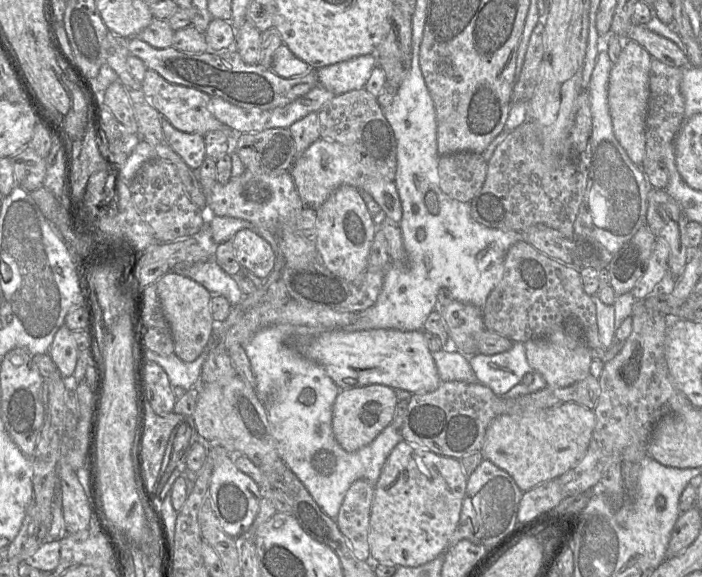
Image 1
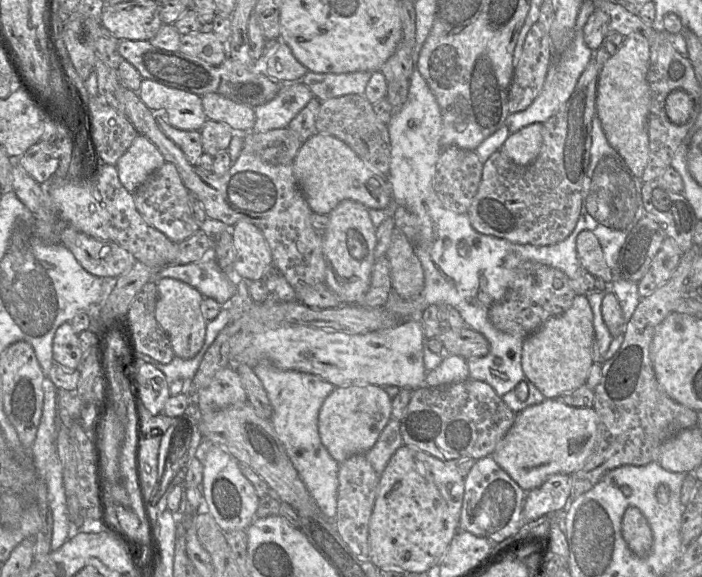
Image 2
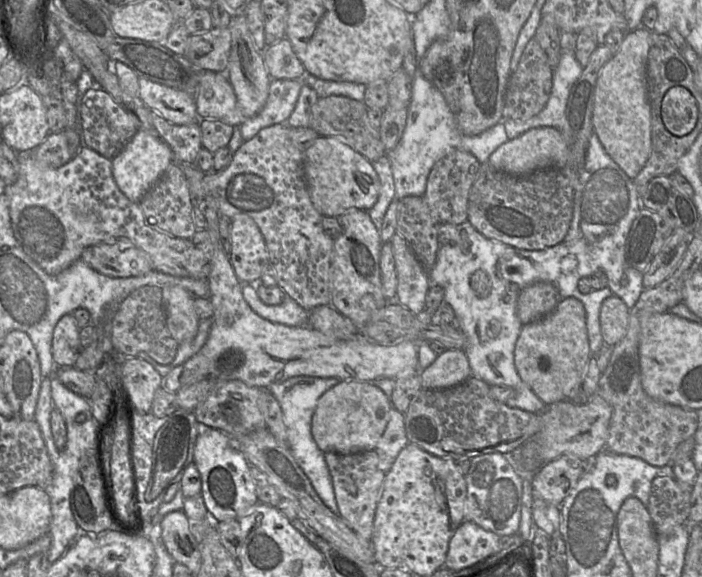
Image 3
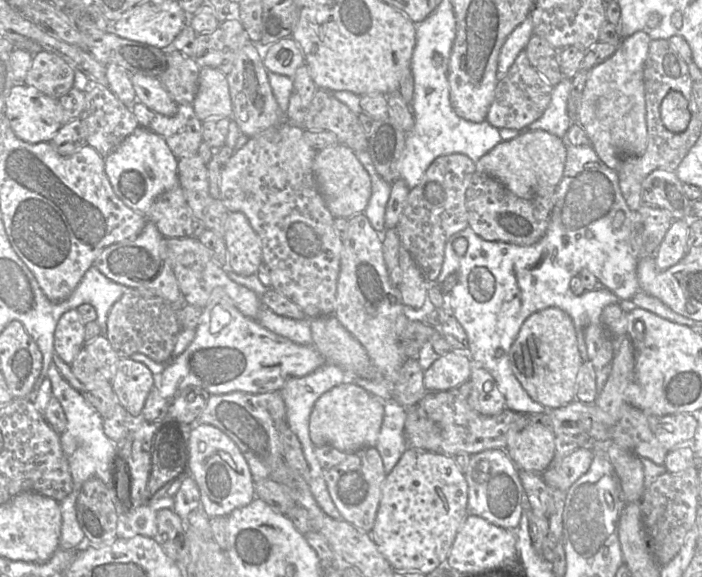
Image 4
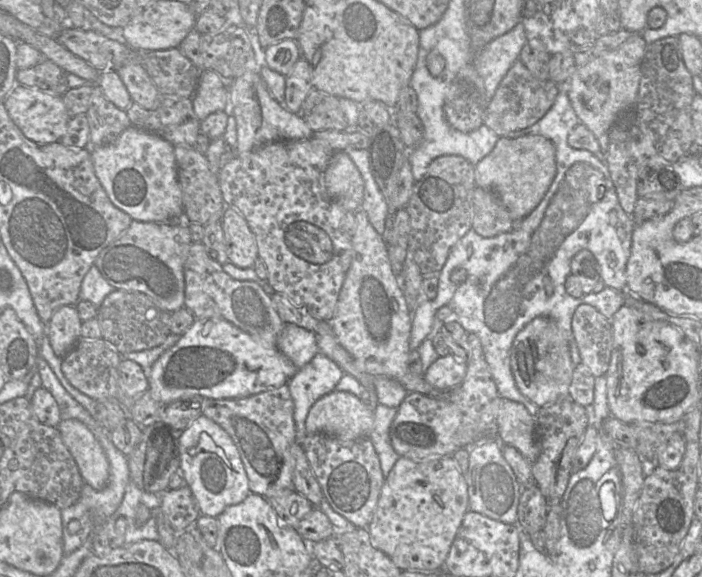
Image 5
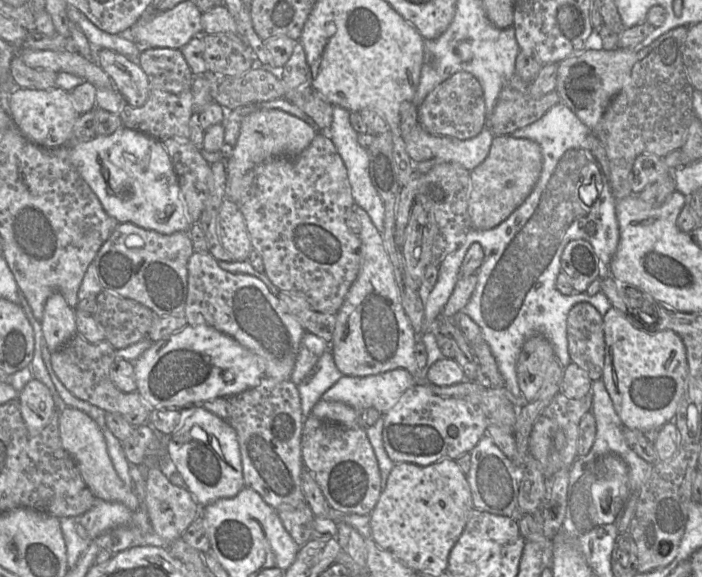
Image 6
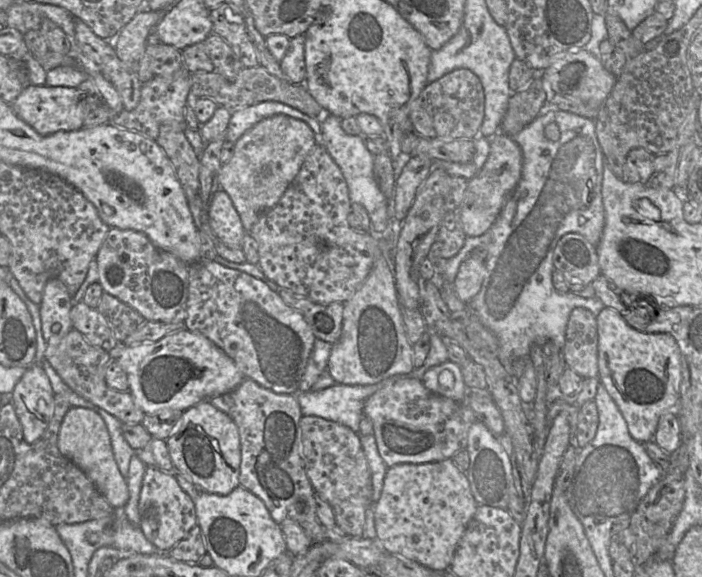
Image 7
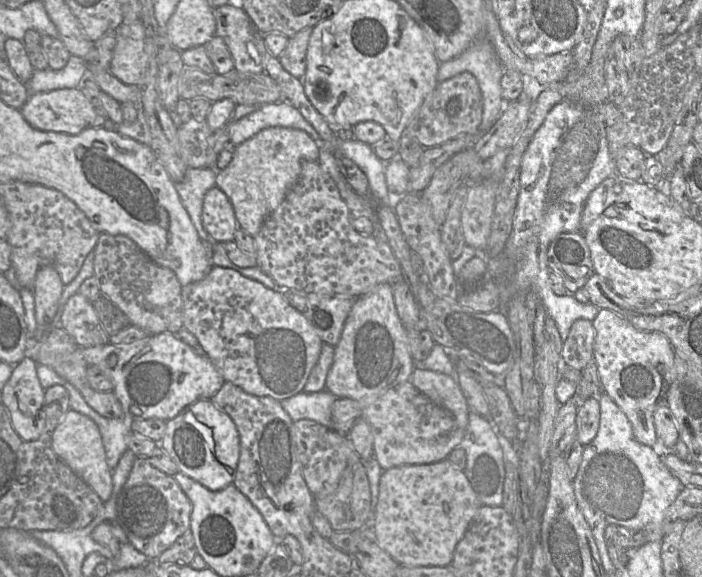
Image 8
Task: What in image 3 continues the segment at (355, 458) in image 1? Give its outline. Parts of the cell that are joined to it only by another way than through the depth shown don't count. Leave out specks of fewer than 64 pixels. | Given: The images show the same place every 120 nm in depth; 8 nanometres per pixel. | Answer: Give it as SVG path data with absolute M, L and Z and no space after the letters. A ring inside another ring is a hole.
M307 376L291 377L281 383L273 384L267 389L272 393L280 405L284 424L287 430L287 445L296 462L303 470L315 492L322 502L335 514L339 515L331 475L322 452L311 434L312 415L318 399L327 390L338 384L336 378L319 378ZM392 407L389 411L389 421L385 431L375 447L379 457L379 468L384 473L392 468L398 454L408 443L404 414Z

